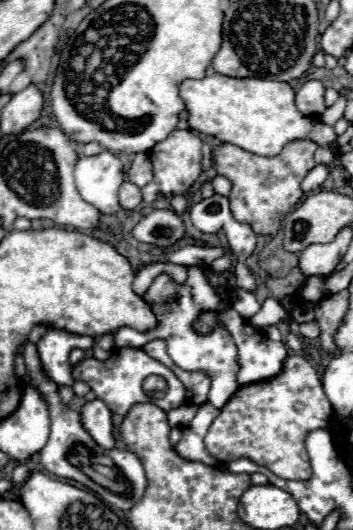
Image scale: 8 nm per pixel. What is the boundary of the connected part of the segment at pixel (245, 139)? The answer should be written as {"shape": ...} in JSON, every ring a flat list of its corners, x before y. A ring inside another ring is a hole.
{"shape":[[213,74,203,80,183,80,179,84,179,94,185,102,191,130,213,136,219,142,235,144,257,156,277,156,287,142,297,138,309,138,319,146,331,146,337,138,331,126,295,108,295,92,287,82]]}

